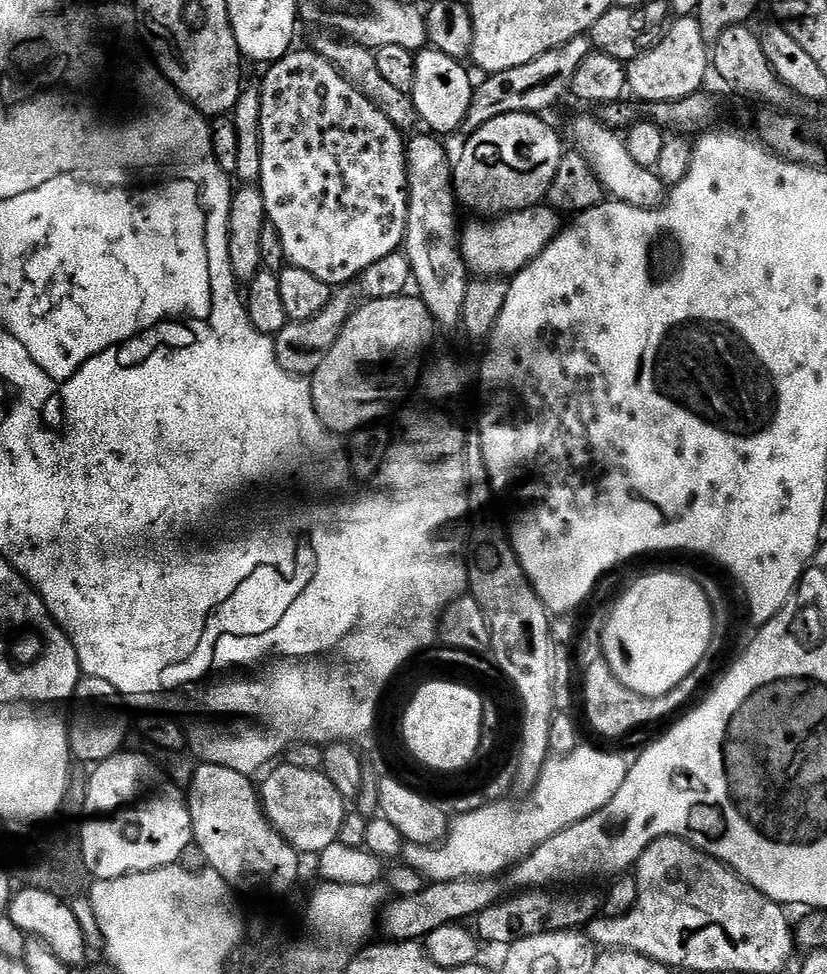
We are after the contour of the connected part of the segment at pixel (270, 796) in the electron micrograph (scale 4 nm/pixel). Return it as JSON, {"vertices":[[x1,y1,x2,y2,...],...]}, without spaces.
{"vertices":[[283,762,277,763,276,766,277,768,265,778,264,785,259,785,258,791,260,803,264,805,264,813,268,815,270,823,280,831,280,835,301,854,318,854,331,843,339,841,342,836,340,831,344,828,346,797,334,790,334,782,330,782,330,778,320,770,302,770,298,766]]}

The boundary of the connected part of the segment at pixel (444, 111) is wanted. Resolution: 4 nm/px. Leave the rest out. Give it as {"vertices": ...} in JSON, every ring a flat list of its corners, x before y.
{"vertices":[[431,46,415,53,415,57,414,86,410,95,423,127,436,134,456,131,459,133,470,110,474,79,472,80,471,74,463,68,465,65,461,61,450,58]]}

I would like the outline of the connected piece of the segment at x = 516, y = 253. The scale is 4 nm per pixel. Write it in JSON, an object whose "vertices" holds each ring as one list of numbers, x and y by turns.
{"vertices":[[541,202,532,208,523,208,517,212,497,215,495,218,476,218,468,225,463,225,458,236,458,249,460,257,464,260,465,267,469,273,476,278,511,278,517,272,522,271,534,258,538,258,550,246,550,242,555,240,562,231,561,213,547,203]]}

